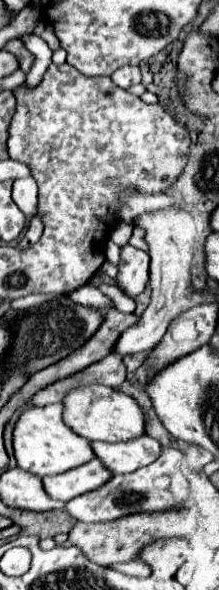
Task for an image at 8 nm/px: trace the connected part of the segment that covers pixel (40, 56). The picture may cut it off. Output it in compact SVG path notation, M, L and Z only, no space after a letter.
M31 33L31 35L23 35L21 41L23 41L23 43L27 45L27 49L35 55L35 63L33 63L29 75L27 75L27 81L29 81L29 83L37 83L37 81L41 81L43 73L45 73L47 67L51 65L51 55L53 55L53 51L49 49L49 45L47 45L41 37L37 37L37 35L33 35L33 33Z

